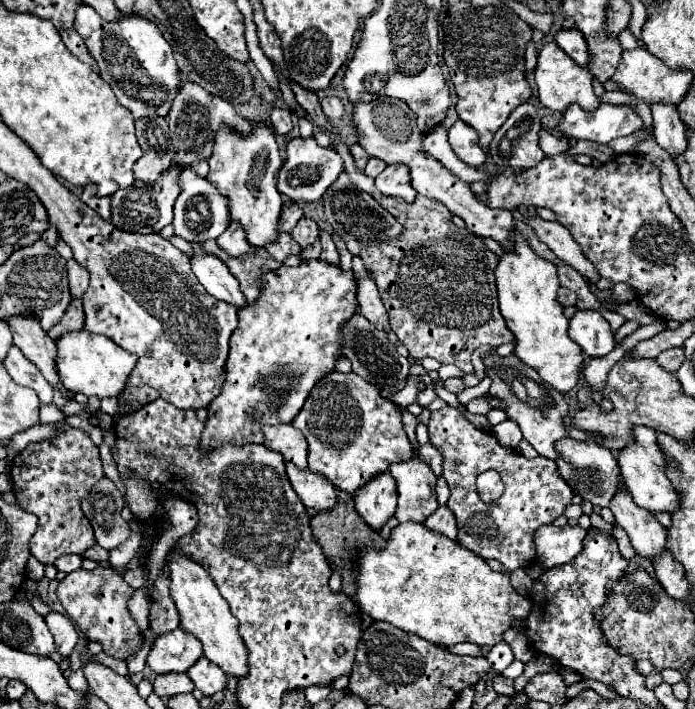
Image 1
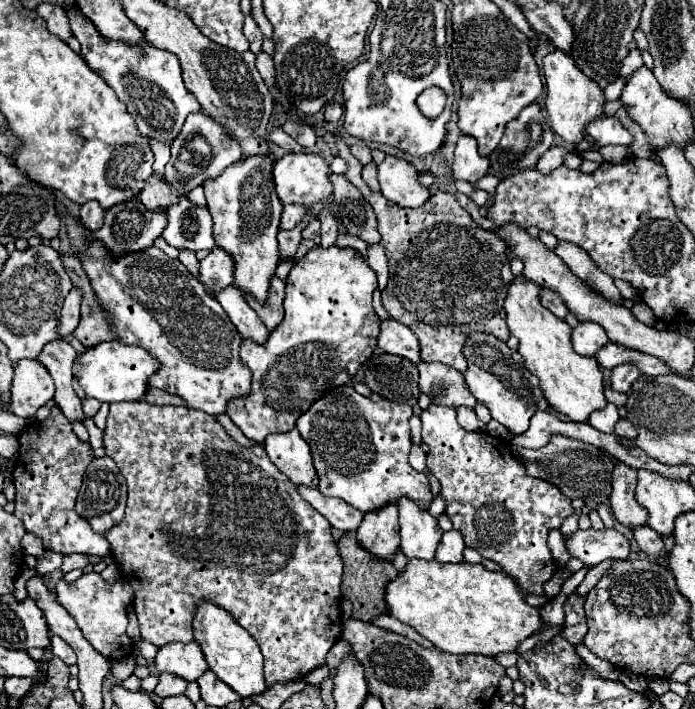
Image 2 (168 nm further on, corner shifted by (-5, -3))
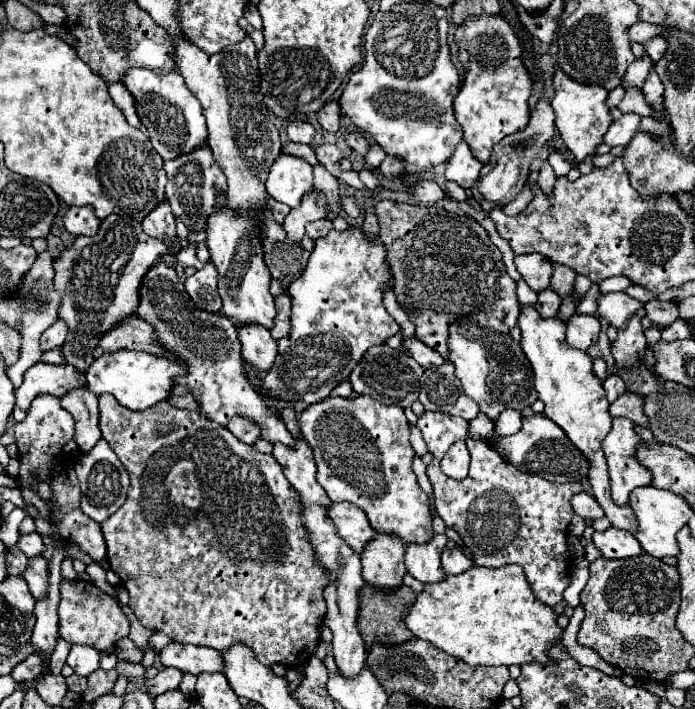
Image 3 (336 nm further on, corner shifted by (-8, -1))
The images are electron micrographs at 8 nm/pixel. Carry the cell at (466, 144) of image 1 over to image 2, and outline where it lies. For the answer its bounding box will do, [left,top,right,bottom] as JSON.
[452,134,490,182]

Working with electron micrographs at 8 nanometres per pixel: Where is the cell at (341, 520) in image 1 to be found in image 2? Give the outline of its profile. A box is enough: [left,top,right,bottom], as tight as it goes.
[338,532,398,622]

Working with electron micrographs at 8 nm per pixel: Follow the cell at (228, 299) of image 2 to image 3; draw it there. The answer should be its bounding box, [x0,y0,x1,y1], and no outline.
[239,326,277,372]

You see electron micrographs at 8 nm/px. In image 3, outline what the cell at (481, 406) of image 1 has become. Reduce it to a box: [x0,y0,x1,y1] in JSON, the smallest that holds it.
[469,412,493,440]

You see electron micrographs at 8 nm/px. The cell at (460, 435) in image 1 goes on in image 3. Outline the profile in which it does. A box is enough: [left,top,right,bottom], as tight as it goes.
[417,412,583,606]

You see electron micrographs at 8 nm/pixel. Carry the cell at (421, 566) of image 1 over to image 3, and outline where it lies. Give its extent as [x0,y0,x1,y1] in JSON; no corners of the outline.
[405,564,563,666]

